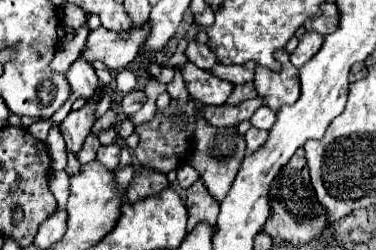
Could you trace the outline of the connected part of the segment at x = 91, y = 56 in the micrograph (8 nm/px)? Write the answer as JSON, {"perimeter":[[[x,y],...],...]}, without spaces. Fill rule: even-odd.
{"perimeter":[[[148,24],[142,28],[132,28],[128,36],[110,32],[106,28],[94,28],[90,30],[86,44],[82,48],[82,60],[104,62],[110,70],[122,70],[126,68],[138,54],[138,48],[144,44],[144,38],[148,34]]]}

